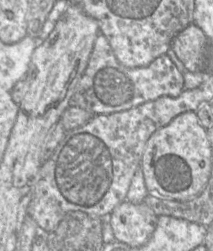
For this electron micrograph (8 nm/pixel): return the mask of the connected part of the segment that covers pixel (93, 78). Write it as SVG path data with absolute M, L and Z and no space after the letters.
M100 33L71 104L97 116L125 111L161 96L177 97L183 90L183 74L167 54L157 57L148 66L127 68L117 60L107 38Z

